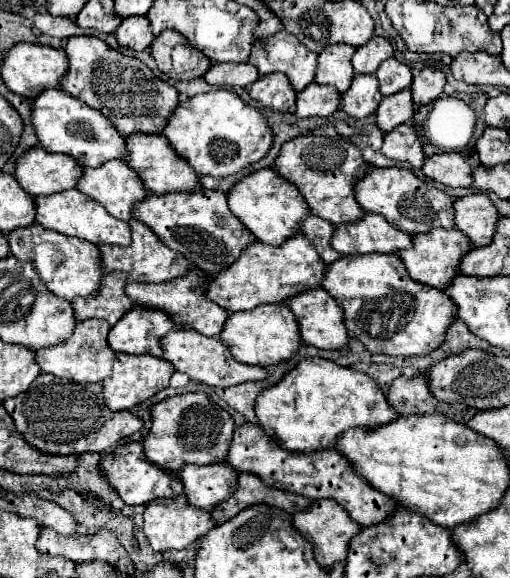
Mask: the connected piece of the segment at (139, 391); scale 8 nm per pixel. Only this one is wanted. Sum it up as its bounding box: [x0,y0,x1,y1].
[102,353,174,411]

